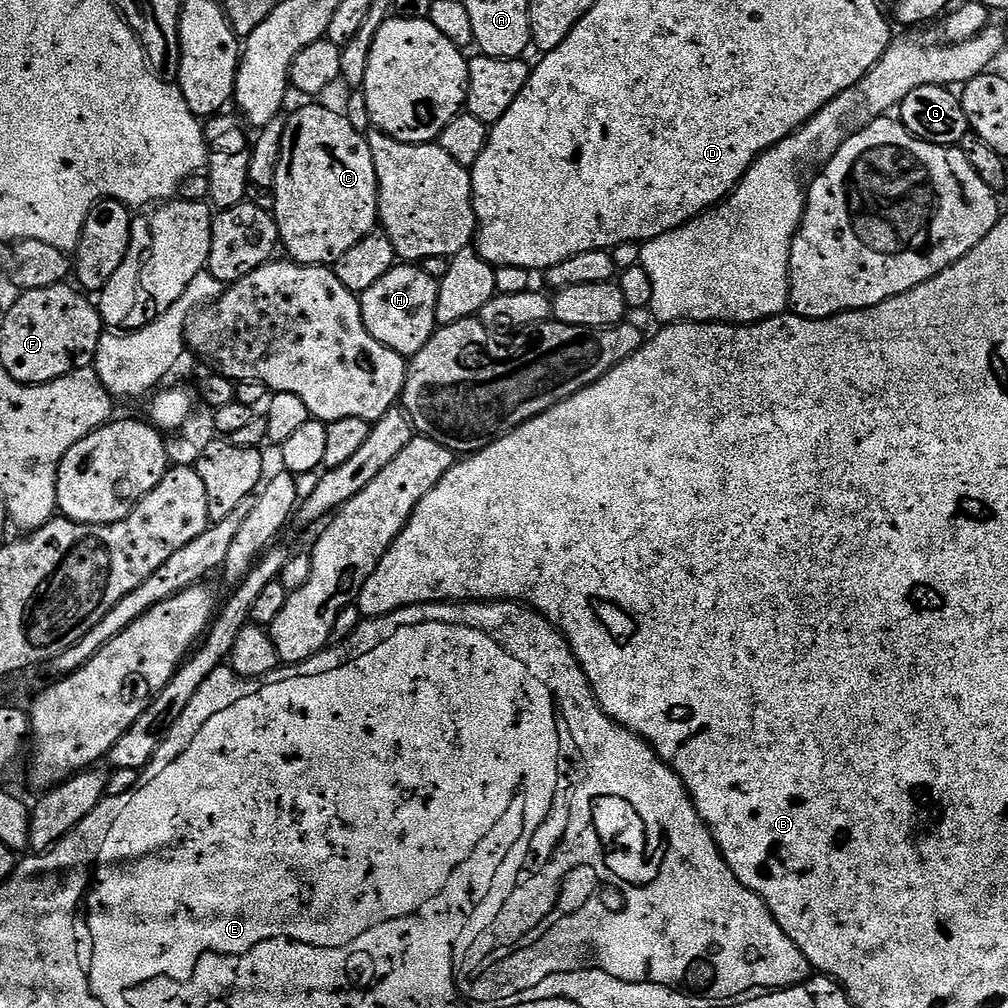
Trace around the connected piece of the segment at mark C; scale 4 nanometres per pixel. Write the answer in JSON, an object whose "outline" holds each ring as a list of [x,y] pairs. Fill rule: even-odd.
{"outline":[[[316,102],[309,108],[300,108],[292,117],[287,117],[284,125],[284,136],[280,139],[282,146],[282,154],[278,162],[278,174],[276,175],[276,187],[274,189],[274,204],[276,200],[276,208],[274,207],[274,215],[276,217],[276,225],[280,231],[280,244],[282,245],[289,257],[298,264],[315,264],[317,266],[332,266],[338,258],[342,258],[342,254],[346,254],[346,250],[350,250],[350,246],[358,246],[358,242],[362,242],[362,238],[366,238],[372,233],[378,224],[378,189],[376,186],[376,171],[374,170],[374,158],[372,151],[368,145],[368,138],[365,133],[360,132],[355,126],[348,121],[347,115],[343,111],[335,112],[332,108],[319,108]]]}

